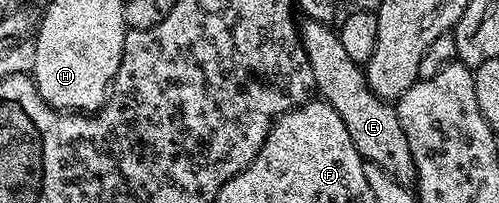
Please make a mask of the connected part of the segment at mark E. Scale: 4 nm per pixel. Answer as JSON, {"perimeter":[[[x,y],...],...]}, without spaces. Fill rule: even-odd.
{"perimeter":[[[305,19],[300,24],[299,34],[304,53],[311,62],[316,92],[339,113],[361,158],[383,169],[400,184],[414,184],[417,166],[414,165],[406,133],[399,124],[397,110],[390,102],[378,98],[370,89],[362,66],[348,56],[340,34],[332,26],[313,19]]]}

